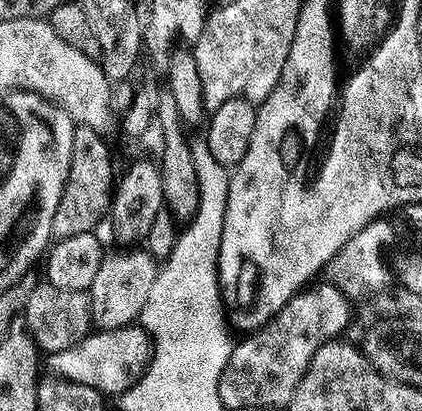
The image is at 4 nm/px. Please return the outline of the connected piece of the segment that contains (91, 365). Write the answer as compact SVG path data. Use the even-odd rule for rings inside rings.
M136 324L111 331L93 331L89 336L58 353L48 354L50 374L62 381L81 383L83 387L95 387L103 395L120 395L137 382L149 364L151 338Z

